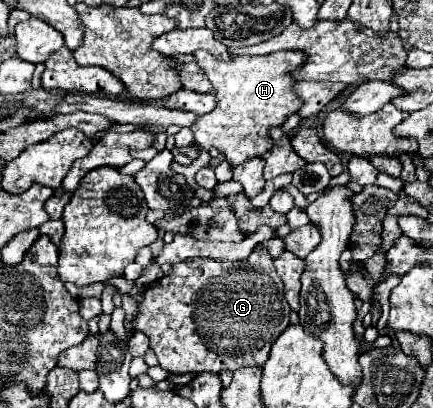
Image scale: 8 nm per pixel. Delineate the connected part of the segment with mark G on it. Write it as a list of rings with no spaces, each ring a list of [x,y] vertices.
[[[258,244],[248,258],[238,262],[194,258],[174,265],[170,274],[144,290],[144,298],[138,306],[140,314],[134,320],[134,330],[140,330],[150,338],[150,348],[156,352],[160,366],[172,374],[218,374],[222,370],[234,372],[242,366],[262,368],[270,346],[290,324],[290,306],[284,298],[284,284],[274,270],[266,244]]]

